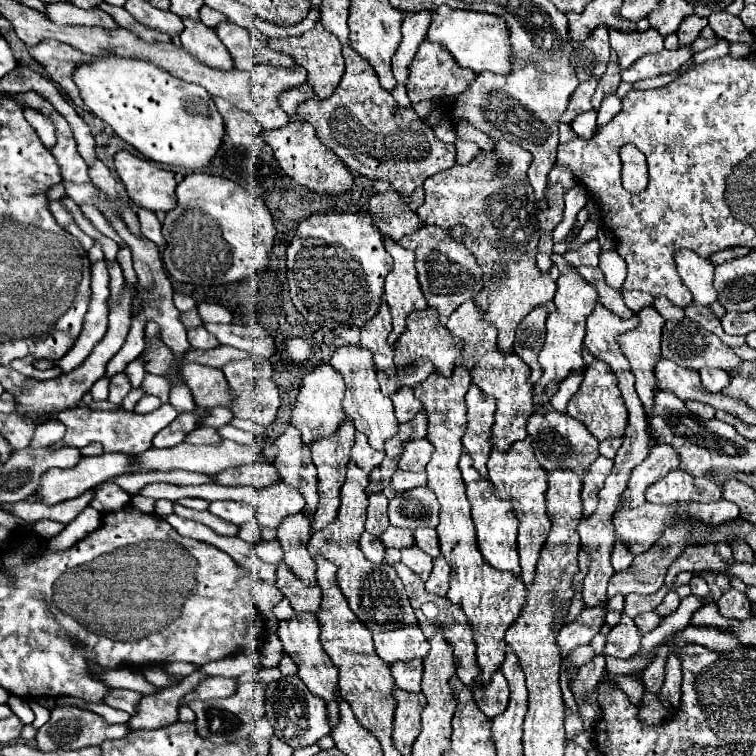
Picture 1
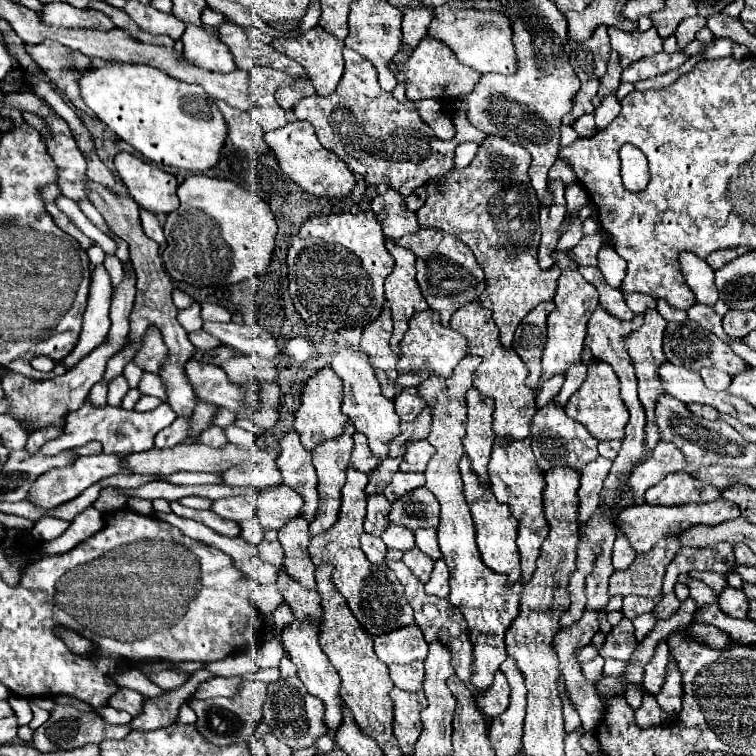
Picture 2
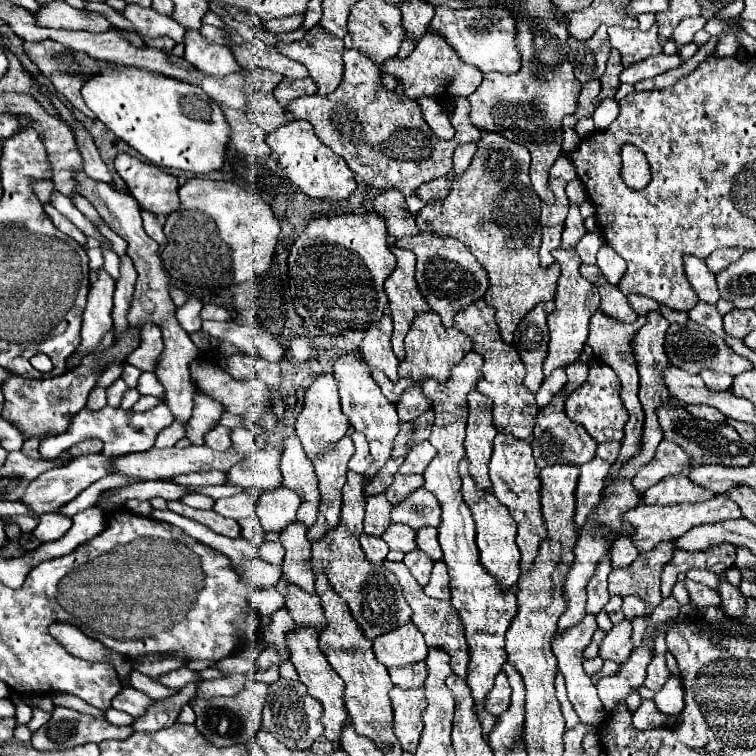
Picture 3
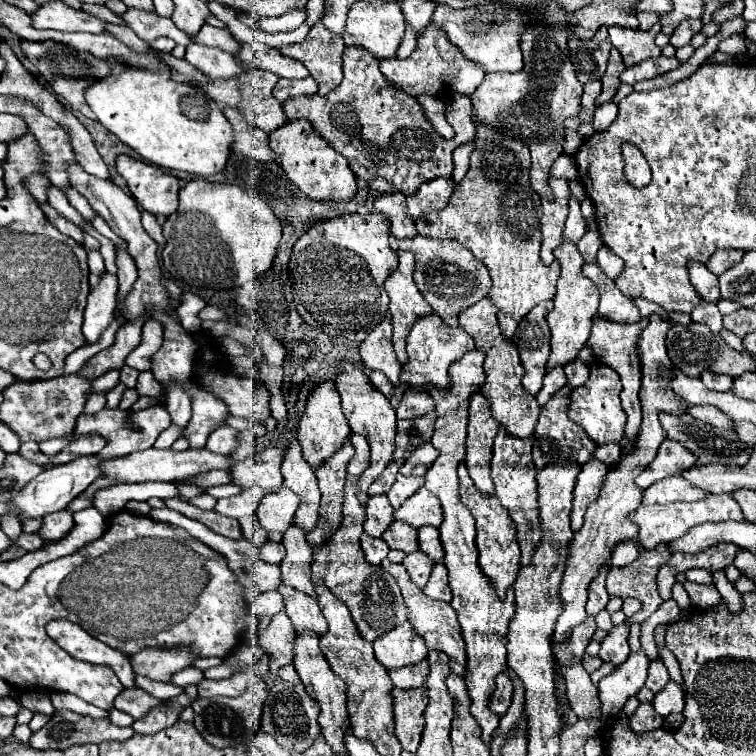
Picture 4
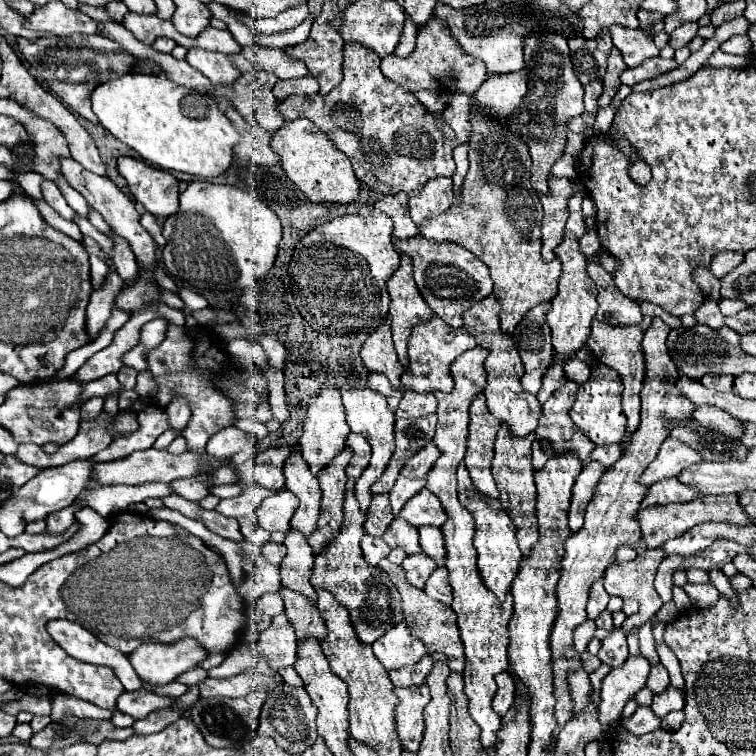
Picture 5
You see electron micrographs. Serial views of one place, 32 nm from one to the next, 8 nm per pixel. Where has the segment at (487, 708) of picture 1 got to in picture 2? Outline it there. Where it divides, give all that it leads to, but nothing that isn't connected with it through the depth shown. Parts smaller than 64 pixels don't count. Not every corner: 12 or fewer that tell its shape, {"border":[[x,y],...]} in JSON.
{"border":[[502,672],[482,696],[480,710],[492,718],[508,708],[510,688]]}

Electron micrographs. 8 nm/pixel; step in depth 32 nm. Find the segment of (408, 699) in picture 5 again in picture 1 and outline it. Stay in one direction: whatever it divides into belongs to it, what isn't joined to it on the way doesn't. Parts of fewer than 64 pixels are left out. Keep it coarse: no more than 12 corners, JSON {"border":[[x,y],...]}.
{"border":[[394,688],[394,744],[410,754],[420,734],[424,694]]}

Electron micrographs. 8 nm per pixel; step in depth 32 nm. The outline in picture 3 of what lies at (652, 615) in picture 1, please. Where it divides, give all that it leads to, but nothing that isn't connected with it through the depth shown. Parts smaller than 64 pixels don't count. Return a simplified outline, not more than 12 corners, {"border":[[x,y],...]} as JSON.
{"border":[[648,618],[632,620],[632,646],[638,648]]}

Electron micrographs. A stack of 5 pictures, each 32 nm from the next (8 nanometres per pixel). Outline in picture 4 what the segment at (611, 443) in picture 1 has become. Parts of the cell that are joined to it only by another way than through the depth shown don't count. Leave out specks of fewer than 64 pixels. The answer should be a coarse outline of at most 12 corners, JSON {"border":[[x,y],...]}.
{"border":[[620,444],[596,446],[592,458],[612,466],[620,460]]}

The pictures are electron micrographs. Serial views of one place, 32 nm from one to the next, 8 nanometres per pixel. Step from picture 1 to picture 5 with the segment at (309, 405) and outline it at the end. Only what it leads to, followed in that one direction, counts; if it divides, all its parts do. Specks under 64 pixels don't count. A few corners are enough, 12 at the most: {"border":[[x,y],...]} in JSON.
{"border":[[340,392],[312,398],[302,460],[318,476],[342,452],[350,426]]}

